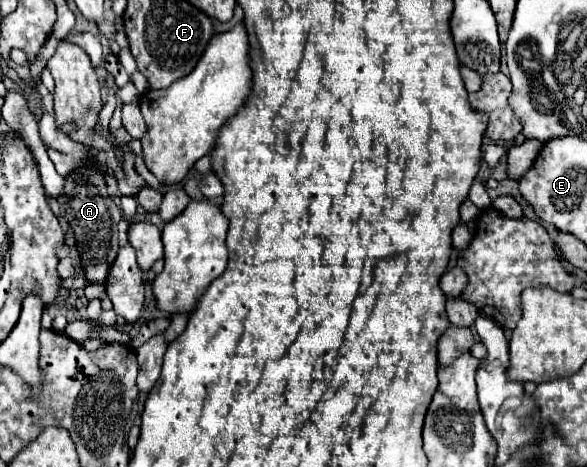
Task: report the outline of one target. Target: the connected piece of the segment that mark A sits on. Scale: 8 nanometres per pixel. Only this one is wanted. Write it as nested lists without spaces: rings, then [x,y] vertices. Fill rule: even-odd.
[[[79,170],[77,174],[71,174],[71,178],[65,180],[65,190],[69,190],[69,208],[65,208],[65,216],[75,232],[77,246],[81,252],[83,268],[87,272],[89,282],[103,284],[109,266],[113,264],[117,256],[117,224],[121,220],[119,206],[109,198],[107,186],[95,170]]]

